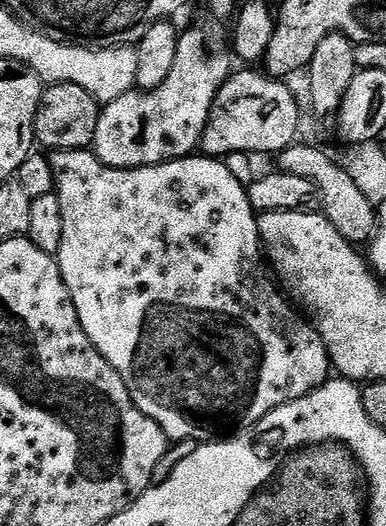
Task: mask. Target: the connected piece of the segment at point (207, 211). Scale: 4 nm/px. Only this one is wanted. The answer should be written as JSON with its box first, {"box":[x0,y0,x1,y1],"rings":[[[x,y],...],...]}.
{"box":[51,150,331,442],"rings":[[[78,150],[76,152],[54,151],[51,159],[53,169],[55,170],[55,178],[57,179],[55,191],[59,198],[59,206],[63,206],[63,242],[59,246],[55,259],[59,270],[63,274],[63,282],[67,282],[69,293],[75,302],[75,310],[79,314],[79,322],[83,326],[87,338],[91,338],[91,342],[99,350],[99,354],[103,354],[103,358],[107,358],[107,362],[111,362],[111,366],[115,366],[117,373],[125,379],[125,385],[129,388],[129,393],[135,402],[135,406],[139,406],[139,410],[143,410],[143,414],[147,414],[147,418],[154,420],[155,423],[164,430],[165,435],[169,437],[170,441],[193,440],[192,442],[216,442],[218,440],[242,435],[248,432],[250,428],[255,427],[267,414],[271,414],[273,408],[278,408],[287,402],[298,400],[307,394],[311,394],[316,388],[321,387],[326,380],[330,379],[331,361],[327,346],[323,342],[323,338],[317,333],[316,328],[298,311],[294,301],[282,291],[278,281],[271,275],[270,269],[263,259],[261,231],[257,225],[259,219],[258,213],[254,212],[251,206],[246,185],[244,183],[241,185],[240,178],[225,165],[228,163],[226,163],[224,159],[214,158],[204,154],[194,154],[192,156],[185,156],[181,160],[168,160],[165,164],[156,164],[155,166],[147,166],[146,168],[112,168],[104,164],[99,157],[89,150]]]}

